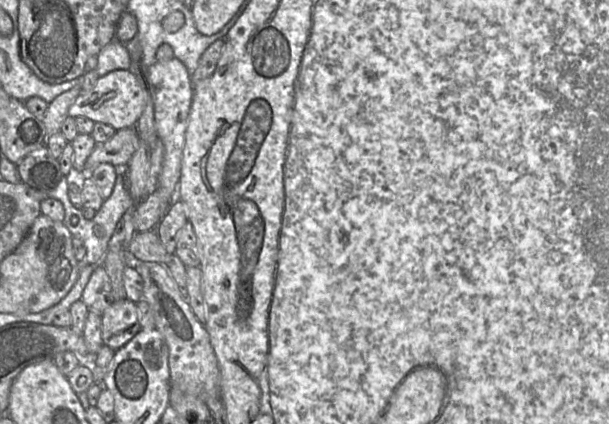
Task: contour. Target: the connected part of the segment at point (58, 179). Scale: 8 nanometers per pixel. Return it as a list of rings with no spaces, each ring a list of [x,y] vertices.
[[[41,147],[27,154],[16,164],[20,181],[29,186],[29,193],[37,200],[54,198],[60,201],[65,209],[65,218],[84,216],[68,196],[68,175],[60,167],[47,147]]]

